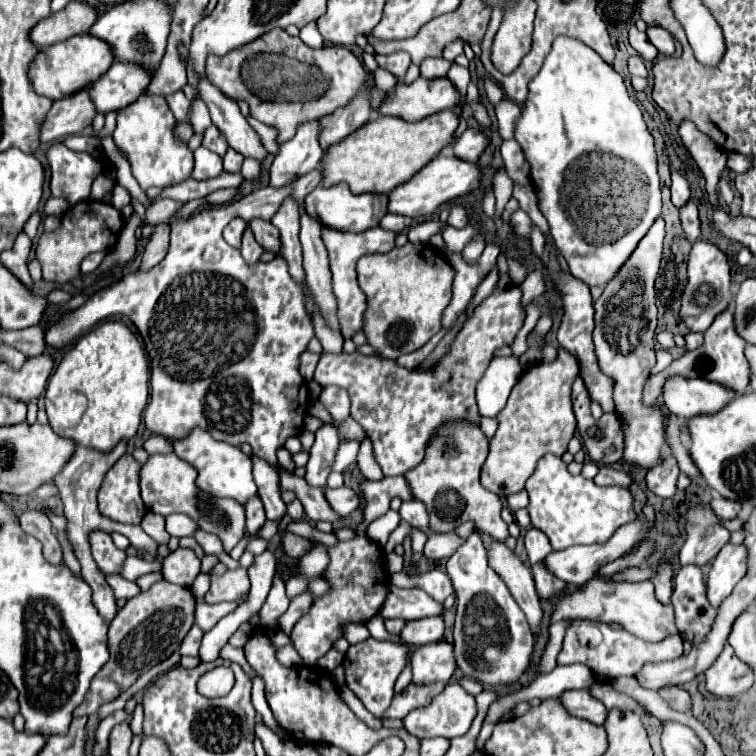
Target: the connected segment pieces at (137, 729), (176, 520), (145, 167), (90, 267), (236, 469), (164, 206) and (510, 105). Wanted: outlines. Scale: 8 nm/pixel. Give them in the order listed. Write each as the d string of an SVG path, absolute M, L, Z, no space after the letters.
M141 703L136 705L136 708L132 714L132 720L130 722L130 728L134 735L140 735L142 733L144 714Z
M174 513L166 517L166 531L174 537L184 537L184 535L194 535L200 529L200 525L190 519L188 515L182 513Z
M146 93L132 105L124 107L124 111L118 115L118 123L112 133L114 143L126 151L132 165L132 175L144 191L148 187L168 187L190 177L194 157L186 143L174 139L174 125L176 119L168 109L164 97L148 97Z
M98 251L98 253L88 255L88 257L82 261L82 265L80 265L82 275L90 275L92 271L96 271L96 269L100 267L100 263L104 261L104 257L106 257L106 253L104 253L104 251Z
M192 429L188 437L184 439L170 439L174 453L184 459L190 461L190 465L198 471L198 479L196 479L196 487L212 493L214 497L230 497L236 499L238 503L246 503L252 495L256 495L256 483L252 479L252 461L248 455L242 453L242 449L232 447L224 441L216 441L212 439L212 435L208 435L208 431L204 429Z
M160 199L156 201L148 211L146 211L146 219L148 223L164 223L166 219L170 219L178 209L182 209L184 203L174 201L174 199Z
M504 99L500 105L496 105L496 117L498 117L498 131L502 139L514 139L516 121L520 117L520 107L514 105L514 101Z

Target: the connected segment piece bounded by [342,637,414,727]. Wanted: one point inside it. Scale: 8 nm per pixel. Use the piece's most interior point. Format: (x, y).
(372, 667)

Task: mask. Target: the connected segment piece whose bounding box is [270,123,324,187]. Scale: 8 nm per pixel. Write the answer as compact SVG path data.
M302 123L296 135L282 143L270 169L270 185L284 187L294 179L316 169L322 159L320 145L316 143L316 123Z

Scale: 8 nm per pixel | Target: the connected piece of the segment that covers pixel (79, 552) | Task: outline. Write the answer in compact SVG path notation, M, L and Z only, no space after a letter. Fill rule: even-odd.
M128 439L120 441L112 451L94 451L92 447L78 447L76 449L76 455L72 455L72 461L68 461L68 467L64 467L64 471L54 479L54 483L58 483L58 489L60 489L60 497L62 497L62 503L64 503L64 515L68 519L68 535L70 535L70 541L74 545L74 555L78 557L80 565L82 565L82 579L92 587L92 601L94 601L94 607L98 609L98 613L104 617L106 623L110 623L116 613L118 613L118 605L116 605L116 599L114 599L114 593L112 589L108 587L106 579L102 579L100 575L100 569L96 567L94 559L91 555L90 544L88 542L88 533L94 531L94 529L102 529L102 531L109 534L117 532L126 536L130 543L138 549L146 549L148 553L152 553L156 557L156 547L158 543L154 539L150 539L140 525L128 525L122 523L116 523L116 521L110 521L108 517L100 515L98 511L98 505L96 505L96 495L98 495L98 489L104 481L104 475L106 471L128 451Z

